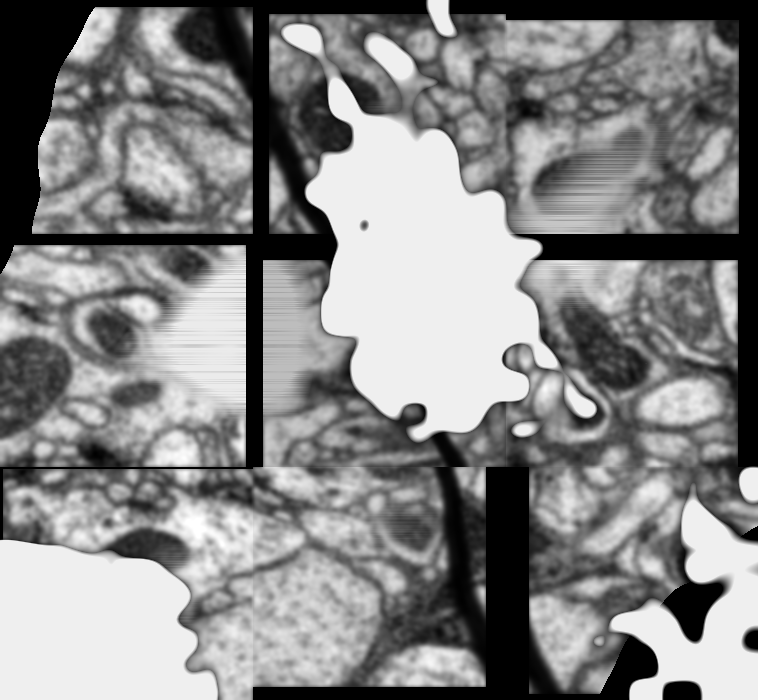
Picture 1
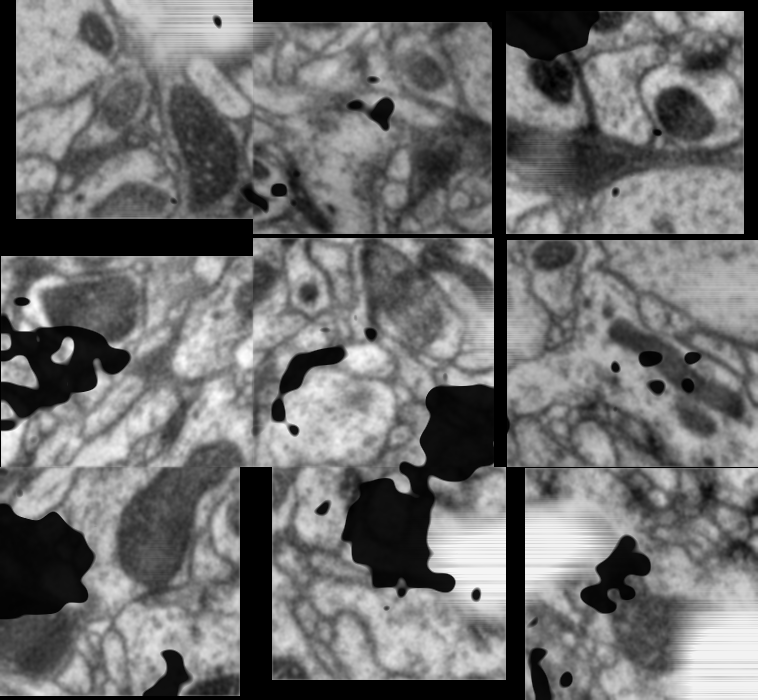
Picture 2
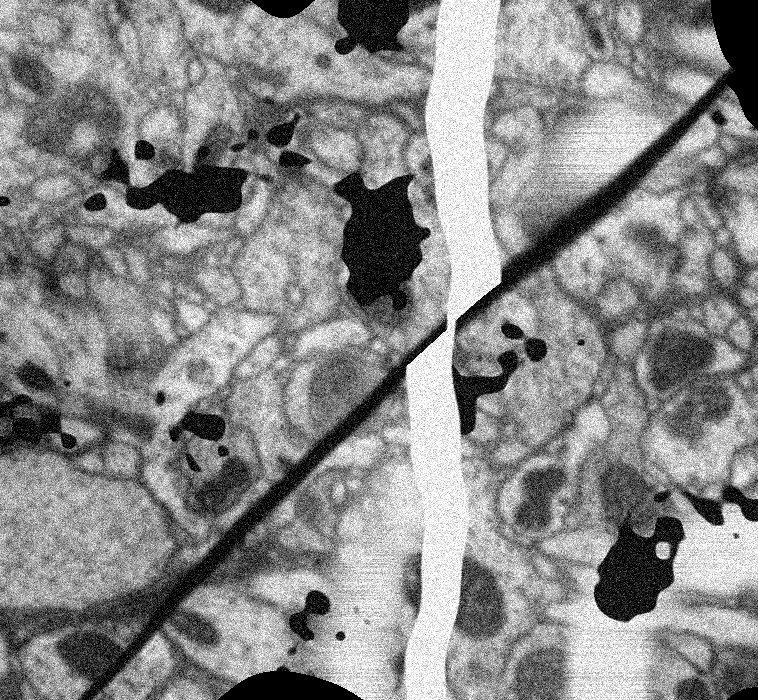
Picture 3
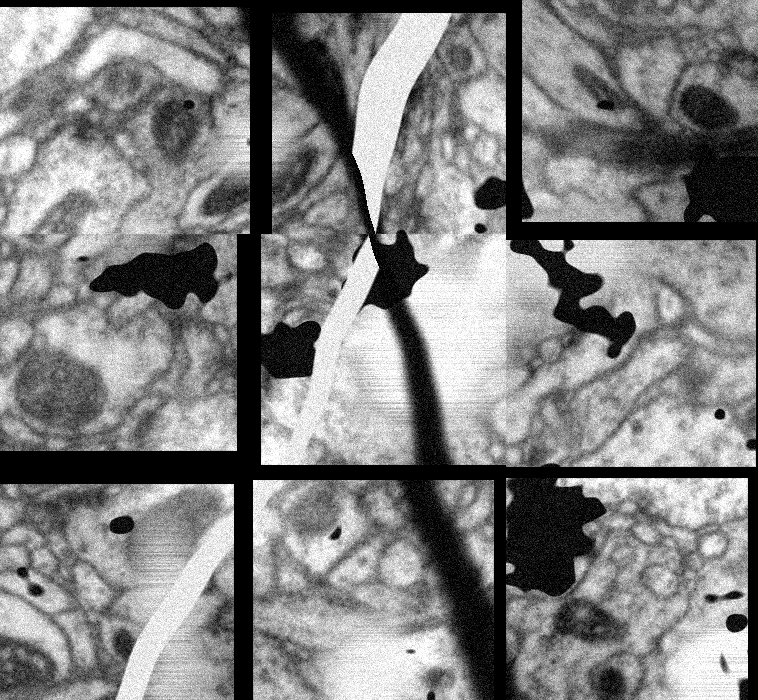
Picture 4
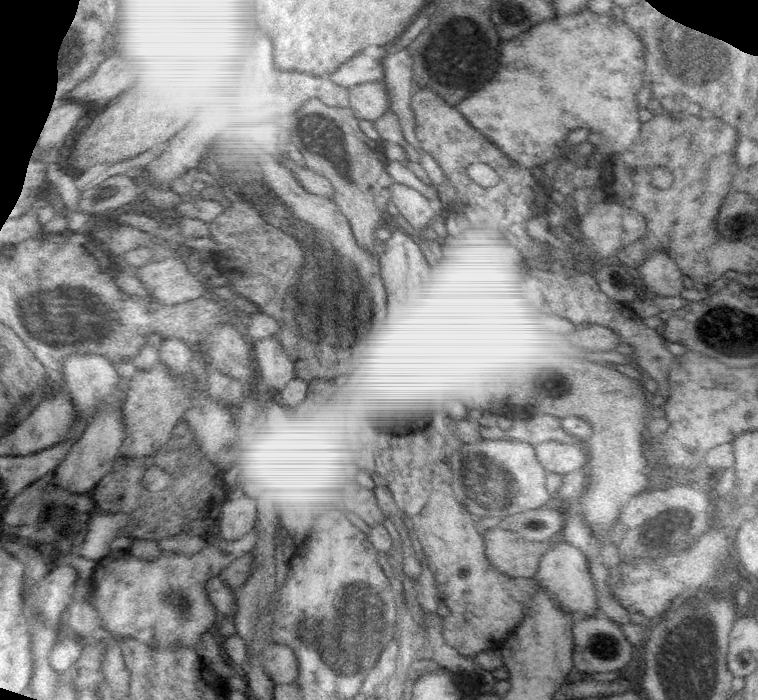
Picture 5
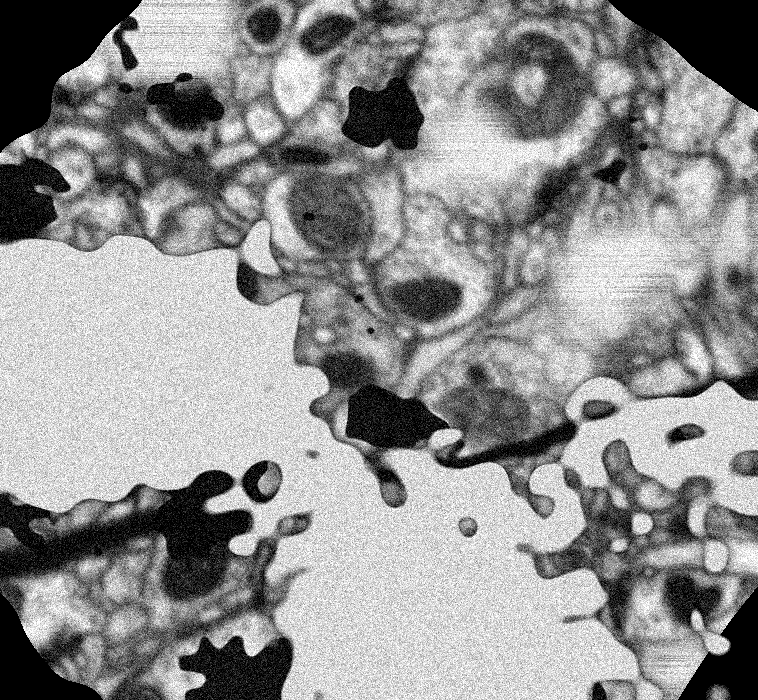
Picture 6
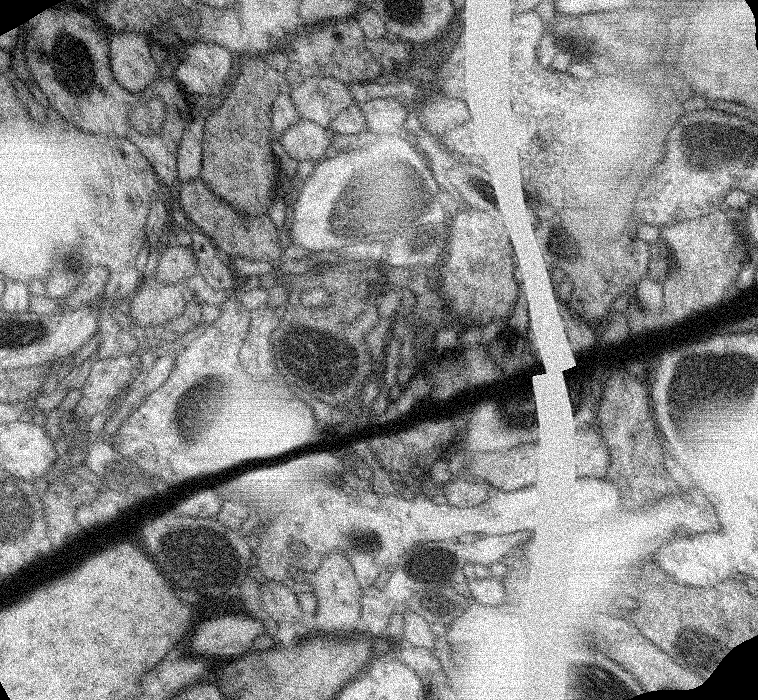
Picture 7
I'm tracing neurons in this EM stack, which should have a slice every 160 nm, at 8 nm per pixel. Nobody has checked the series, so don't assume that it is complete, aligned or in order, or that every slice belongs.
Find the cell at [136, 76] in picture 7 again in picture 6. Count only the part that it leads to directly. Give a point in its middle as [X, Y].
[68, 172]

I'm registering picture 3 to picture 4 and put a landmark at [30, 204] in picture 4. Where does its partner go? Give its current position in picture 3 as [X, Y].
[751, 426]

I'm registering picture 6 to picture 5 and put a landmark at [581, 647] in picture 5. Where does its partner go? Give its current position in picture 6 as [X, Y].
[281, 26]

